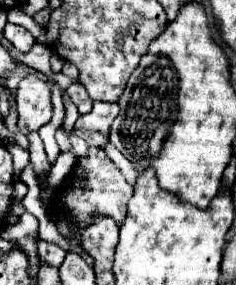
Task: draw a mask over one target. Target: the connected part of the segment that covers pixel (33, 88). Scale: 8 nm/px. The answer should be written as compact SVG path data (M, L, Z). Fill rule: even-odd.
M26 75L16 91L18 127L24 135L38 131L53 114L52 87L38 75Z

